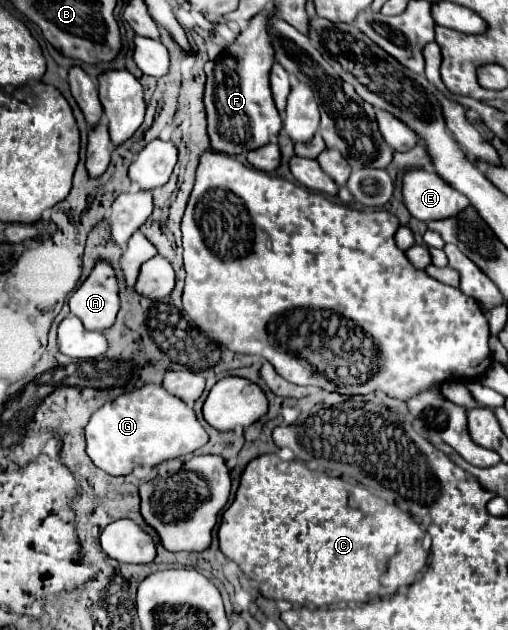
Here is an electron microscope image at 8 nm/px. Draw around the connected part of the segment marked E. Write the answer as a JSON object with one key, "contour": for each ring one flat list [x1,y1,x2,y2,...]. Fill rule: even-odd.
{"contour":[[411,169,403,177,403,199,419,221,457,217,469,207,469,199,449,187,441,177,423,169]]}

